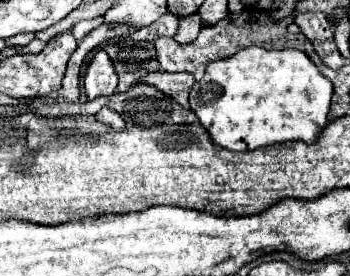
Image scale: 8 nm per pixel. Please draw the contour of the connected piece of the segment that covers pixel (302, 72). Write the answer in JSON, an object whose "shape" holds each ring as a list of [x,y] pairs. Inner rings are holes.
{"shape":[[[248,46],[230,58],[210,62],[206,74],[190,90],[190,108],[196,112],[200,124],[210,132],[212,140],[228,150],[254,150],[278,142],[302,140],[316,142],[324,126],[328,124],[332,98],[332,84],[318,72],[314,62],[300,50],[266,50],[260,46]]]}

